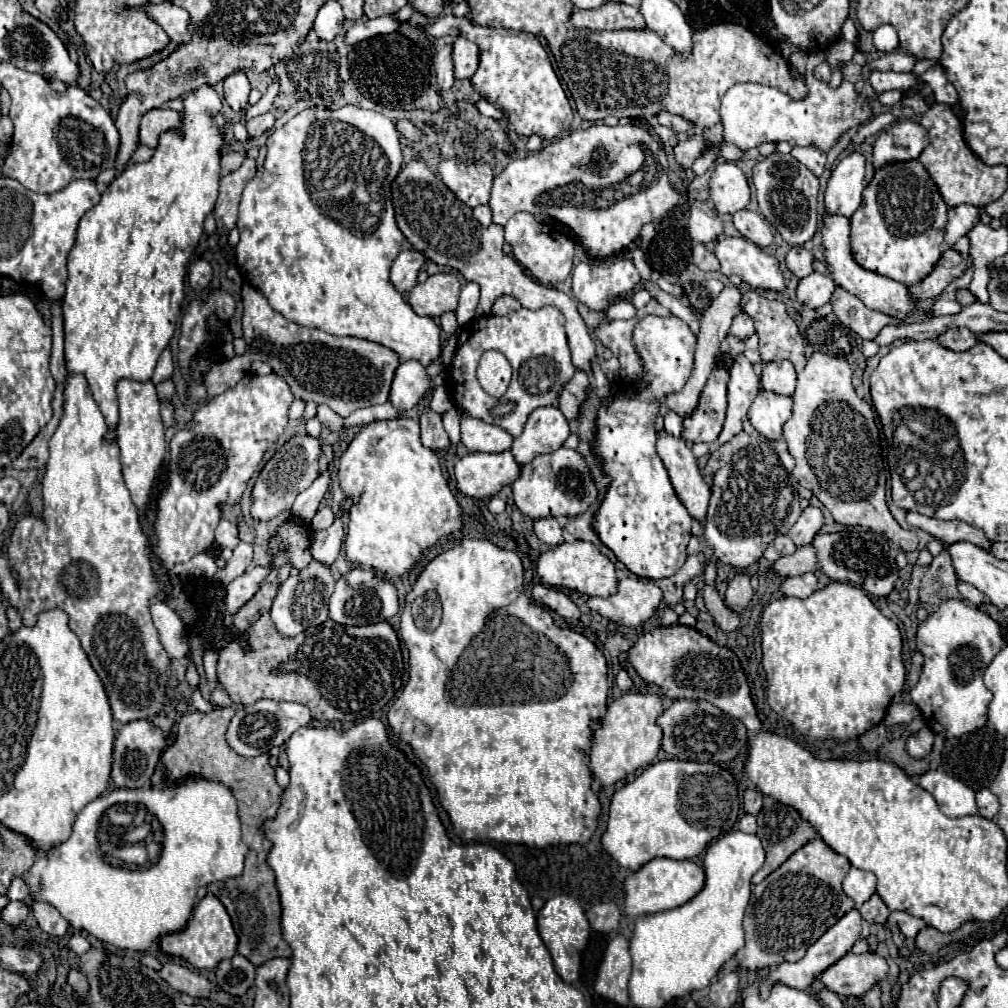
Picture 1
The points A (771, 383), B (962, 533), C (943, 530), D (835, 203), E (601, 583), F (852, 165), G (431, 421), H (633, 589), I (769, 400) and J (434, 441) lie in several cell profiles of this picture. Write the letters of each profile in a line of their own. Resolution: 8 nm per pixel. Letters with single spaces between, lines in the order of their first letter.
A
B C
D F
E
G J
H
I

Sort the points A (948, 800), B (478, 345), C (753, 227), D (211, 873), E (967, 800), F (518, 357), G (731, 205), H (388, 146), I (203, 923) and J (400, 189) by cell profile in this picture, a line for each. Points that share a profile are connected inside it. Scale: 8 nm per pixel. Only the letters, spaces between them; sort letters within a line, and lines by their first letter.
A E
B F
C
D
G
H
I
J

